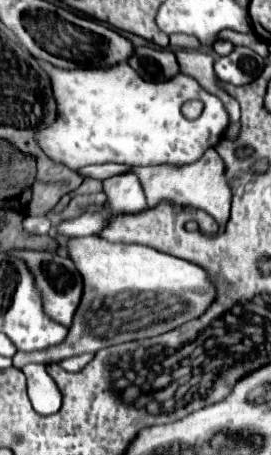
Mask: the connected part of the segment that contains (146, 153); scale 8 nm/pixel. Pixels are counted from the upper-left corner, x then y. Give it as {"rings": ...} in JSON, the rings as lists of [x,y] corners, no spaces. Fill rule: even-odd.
{"rings":[[[43,62],[43,68],[51,76],[55,100],[59,108],[57,122],[37,134],[39,146],[45,150],[49,158],[69,166],[71,170],[79,170],[91,164],[129,164],[129,166],[157,166],[171,164],[183,166],[197,162],[205,150],[219,144],[225,128],[229,126],[229,114],[223,102],[203,90],[199,82],[187,74],[177,74],[169,82],[145,82],[127,62],[111,66],[107,70],[63,70]],[[187,100],[201,100],[205,104],[203,114],[197,120],[187,120],[181,114],[181,104]]]}

